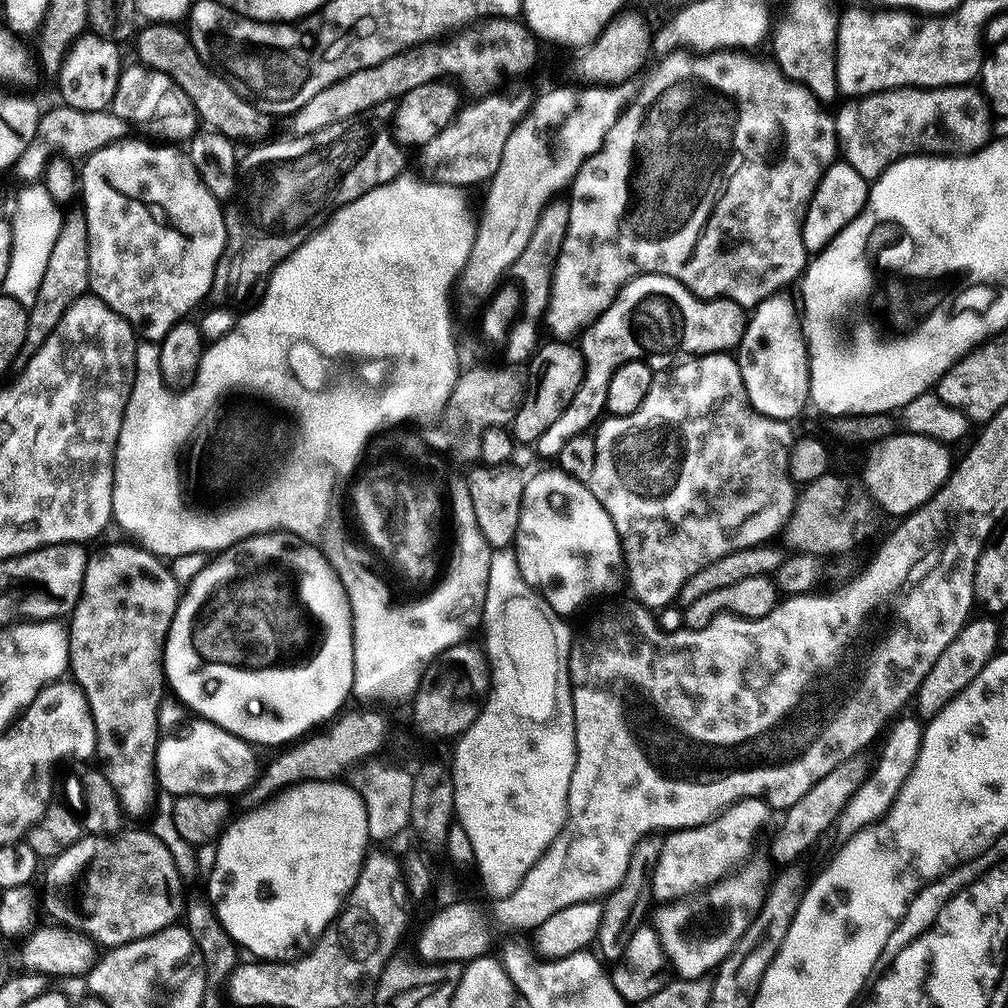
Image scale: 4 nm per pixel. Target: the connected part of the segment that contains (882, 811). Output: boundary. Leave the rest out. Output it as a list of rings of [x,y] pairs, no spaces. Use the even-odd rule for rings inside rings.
[[[915,719],[912,720],[898,721],[892,730],[890,728],[887,731],[888,737],[886,737],[887,734],[883,737],[885,740],[884,745],[880,748],[880,757],[871,765],[866,782],[862,782],[862,786],[858,786],[856,793],[840,811],[838,828],[840,826],[844,834],[861,832],[863,828],[881,820],[890,810],[896,795],[902,790],[906,778],[910,778],[910,770],[914,770],[916,759],[920,753],[920,743],[924,737],[924,728]]]

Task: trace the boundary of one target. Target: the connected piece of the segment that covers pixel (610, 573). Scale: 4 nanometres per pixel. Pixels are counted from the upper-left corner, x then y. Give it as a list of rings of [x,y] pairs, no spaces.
[[[556,466],[538,473],[537,476],[527,477],[514,551],[522,578],[544,597],[544,601],[555,612],[561,614],[576,612],[591,596],[612,592],[622,584],[620,539],[618,530],[614,530],[614,522],[610,514],[606,514],[602,502],[594,498],[591,488],[585,481],[574,479]]]

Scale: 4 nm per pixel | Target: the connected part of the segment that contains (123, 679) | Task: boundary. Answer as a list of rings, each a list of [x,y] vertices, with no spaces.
[[[127,543],[112,544],[89,555],[80,597],[71,609],[72,621],[67,621],[66,627],[70,676],[84,691],[96,727],[95,759],[101,760],[104,777],[110,782],[120,811],[132,818],[146,815],[158,793],[156,745],[162,735],[160,703],[164,700],[164,692],[166,694],[164,644],[180,604],[182,584],[176,581],[175,574],[164,565],[167,563],[161,557],[143,546]]]

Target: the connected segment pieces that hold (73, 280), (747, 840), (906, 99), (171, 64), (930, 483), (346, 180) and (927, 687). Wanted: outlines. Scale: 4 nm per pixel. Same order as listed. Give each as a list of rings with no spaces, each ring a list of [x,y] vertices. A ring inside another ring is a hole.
[[[76,206],[73,212],[63,213],[54,250],[50,250],[50,258],[46,261],[46,274],[42,274],[42,286],[38,286],[38,294],[28,308],[26,342],[20,351],[21,357],[31,356],[42,346],[42,342],[46,342],[46,338],[50,338],[58,322],[62,322],[62,314],[70,310],[70,306],[79,296],[89,291],[89,282],[90,242],[86,230],[86,218],[83,207]]]
[[[751,796],[731,804],[705,824],[669,831],[663,837],[662,854],[650,877],[650,892],[657,896],[657,901],[671,902],[694,894],[739,868],[753,853],[756,835],[763,830],[768,815],[768,803]]]
[[[976,86],[894,88],[891,92],[875,92],[872,96],[844,102],[834,119],[843,159],[870,182],[903,156],[948,154],[953,149],[971,154],[994,136],[992,105]]]
[[[145,23],[139,29],[134,42],[134,45],[136,44],[135,59],[174,78],[174,82],[182,86],[186,98],[190,98],[190,102],[196,108],[196,115],[201,125],[221,132],[233,142],[242,142],[244,130],[250,128],[250,105],[253,101],[243,100],[219,72],[213,72],[210,65],[200,57],[198,50],[194,50],[191,35],[184,30],[179,32],[176,28],[179,27],[172,24]]]
[[[912,432],[893,434],[871,445],[869,452],[872,453],[864,464],[863,483],[873,501],[880,500],[884,508],[892,504],[896,518],[907,516],[927,502],[944,485],[950,471],[949,449],[939,442],[930,442],[927,436],[915,436]]]
[[[387,100],[378,106],[374,106],[363,115],[351,116],[349,120],[342,122],[334,122],[330,126],[326,126],[317,132],[311,132],[305,136],[289,135],[289,140],[276,140],[261,143],[259,146],[252,146],[248,153],[241,155],[238,160],[238,196],[240,200],[233,199],[231,203],[224,208],[224,225],[226,226],[226,234],[228,235],[228,245],[224,248],[226,263],[222,268],[222,284],[224,280],[224,292],[232,300],[244,300],[252,291],[259,289],[261,285],[267,281],[275,270],[286,257],[294,250],[298,250],[298,246],[302,246],[308,241],[308,237],[319,228],[323,228],[329,219],[335,215],[336,211],[342,206],[346,206],[350,202],[354,202],[362,194],[366,194],[370,190],[374,190],[379,184],[385,184],[391,180],[395,180],[397,176],[405,171],[404,156],[401,145],[396,143],[395,135],[390,127],[394,115],[393,101]]]
[[[969,619],[954,638],[954,642],[950,642],[950,646],[946,646],[946,650],[942,650],[942,654],[938,654],[938,662],[934,662],[934,666],[930,666],[930,674],[926,674],[926,678],[922,678],[922,686],[916,691],[914,697],[917,712],[915,715],[924,722],[932,720],[954,697],[962,694],[962,690],[966,690],[966,686],[970,686],[970,682],[974,682],[974,678],[978,678],[978,674],[982,674],[982,670],[996,655],[998,639],[999,629],[995,619]]]

